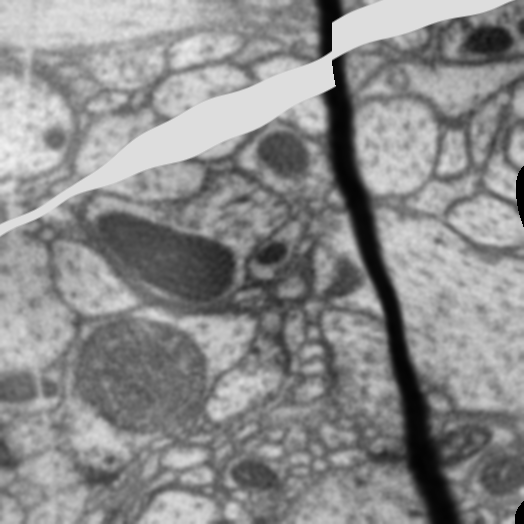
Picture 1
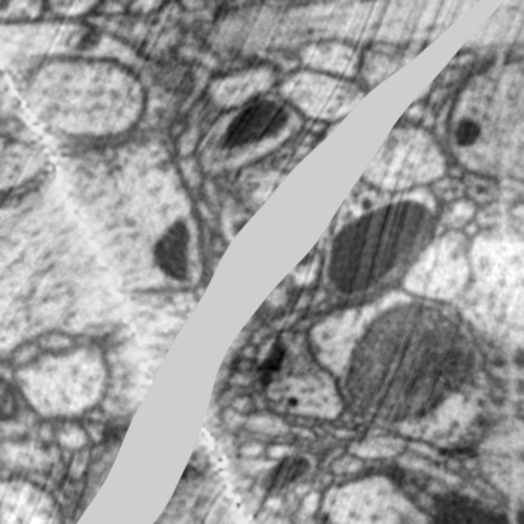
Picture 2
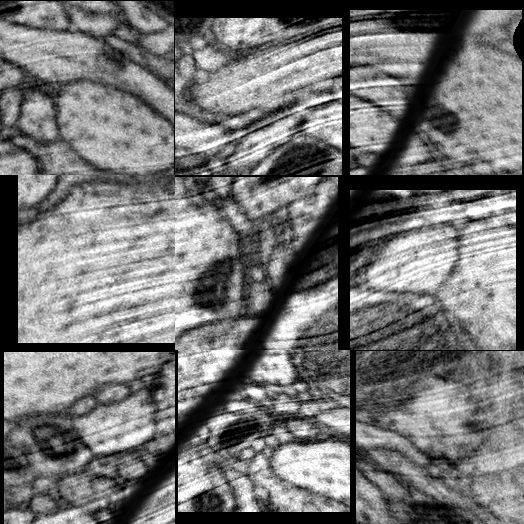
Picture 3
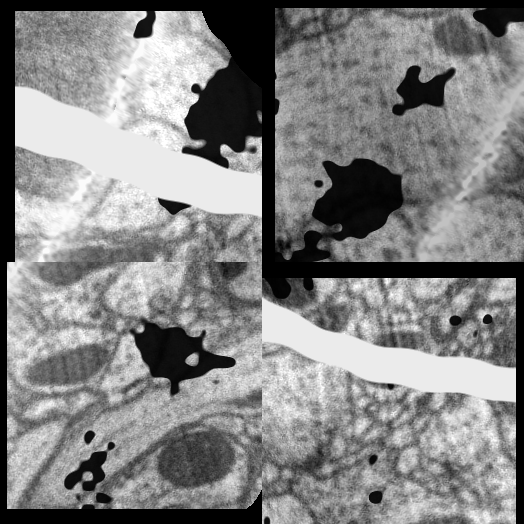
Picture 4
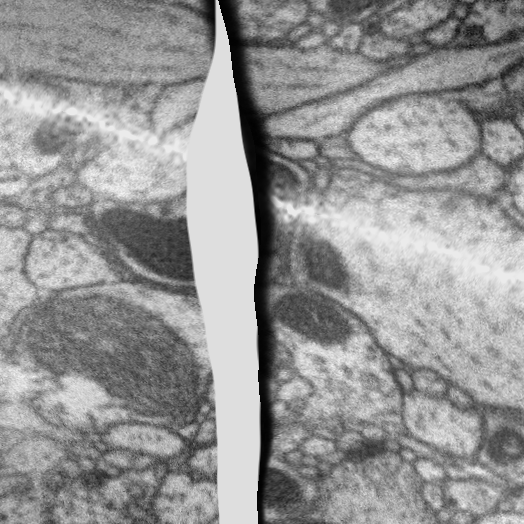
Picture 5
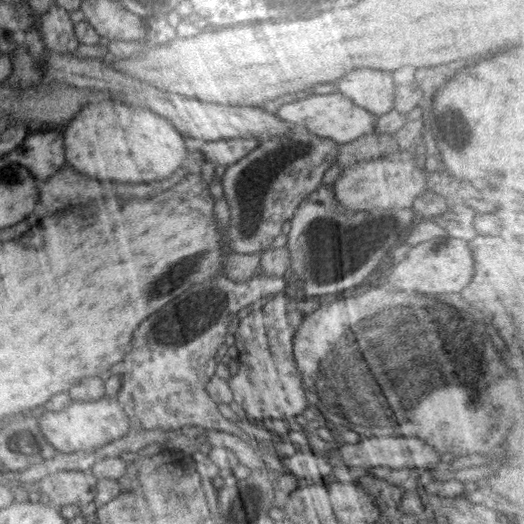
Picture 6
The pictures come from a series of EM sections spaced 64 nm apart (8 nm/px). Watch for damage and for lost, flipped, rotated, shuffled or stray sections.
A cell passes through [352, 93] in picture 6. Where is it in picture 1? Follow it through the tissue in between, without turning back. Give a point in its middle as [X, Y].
[189, 51]

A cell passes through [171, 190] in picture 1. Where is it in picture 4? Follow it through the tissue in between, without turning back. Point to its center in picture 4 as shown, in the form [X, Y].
[154, 280]

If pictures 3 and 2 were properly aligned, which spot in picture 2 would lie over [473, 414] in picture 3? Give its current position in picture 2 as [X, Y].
[481, 412]

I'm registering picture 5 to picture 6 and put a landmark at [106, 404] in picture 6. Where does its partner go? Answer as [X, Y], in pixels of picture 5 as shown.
[416, 402]

